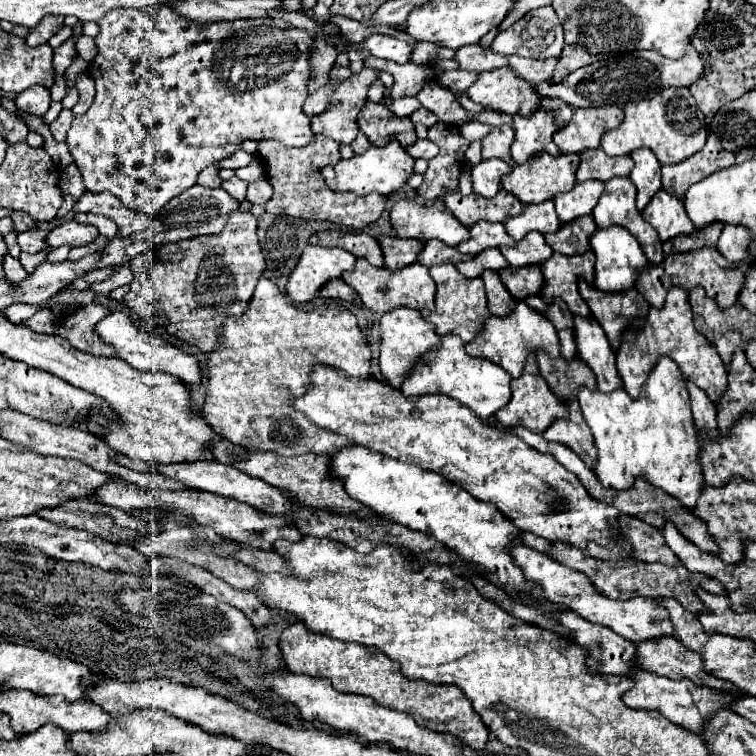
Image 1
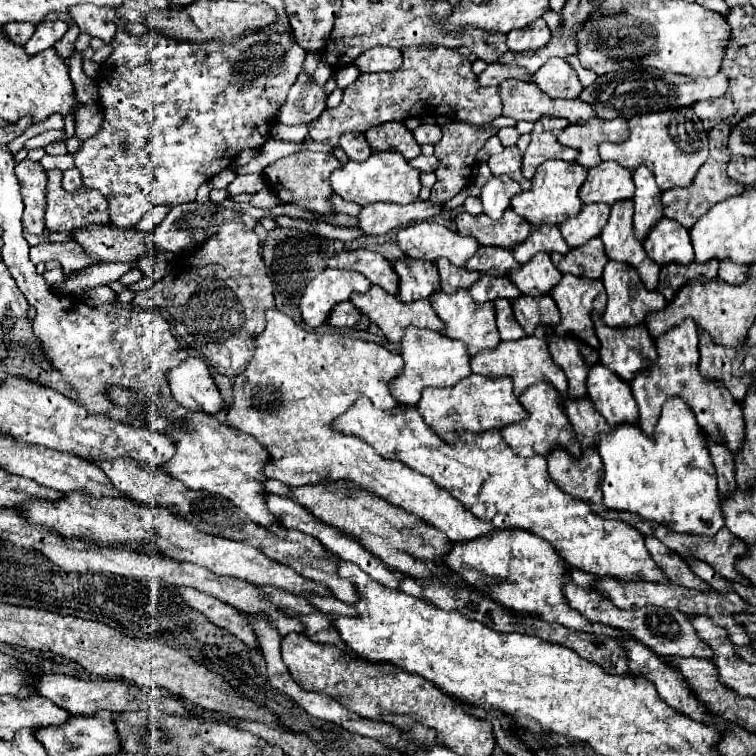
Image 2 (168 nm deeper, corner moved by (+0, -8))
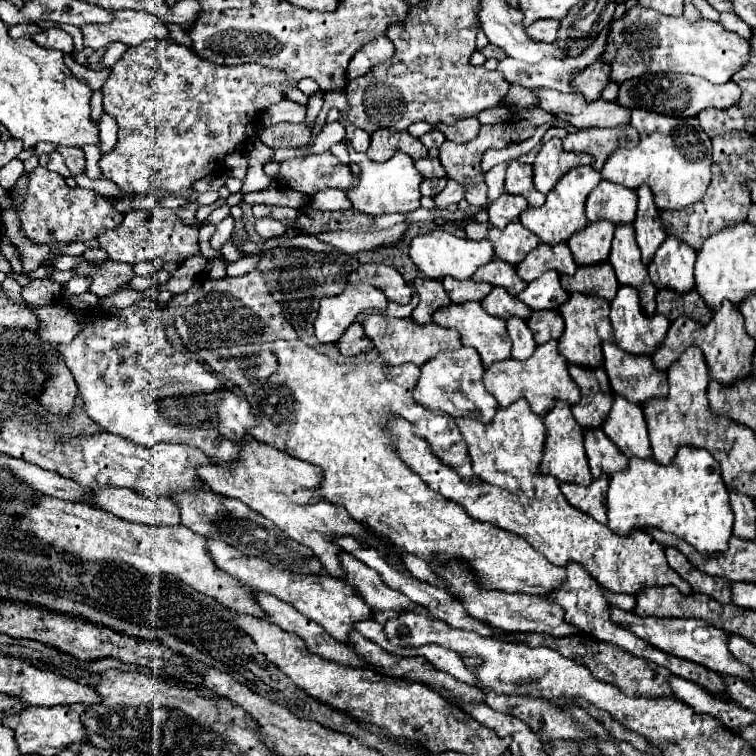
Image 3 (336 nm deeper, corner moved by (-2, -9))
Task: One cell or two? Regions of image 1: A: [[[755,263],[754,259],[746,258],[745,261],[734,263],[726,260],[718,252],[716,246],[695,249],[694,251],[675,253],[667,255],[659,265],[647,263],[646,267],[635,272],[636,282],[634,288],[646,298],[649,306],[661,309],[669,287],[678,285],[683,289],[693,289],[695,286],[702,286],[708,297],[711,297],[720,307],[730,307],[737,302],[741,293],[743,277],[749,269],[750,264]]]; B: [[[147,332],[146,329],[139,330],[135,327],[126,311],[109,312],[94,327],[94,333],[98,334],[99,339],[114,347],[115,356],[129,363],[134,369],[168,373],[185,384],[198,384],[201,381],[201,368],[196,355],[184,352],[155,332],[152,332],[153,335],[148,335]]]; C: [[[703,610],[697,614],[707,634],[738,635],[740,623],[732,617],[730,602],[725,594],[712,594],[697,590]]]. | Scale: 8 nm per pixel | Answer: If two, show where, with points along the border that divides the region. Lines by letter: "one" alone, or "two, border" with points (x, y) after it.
A: one
B: one
C: one

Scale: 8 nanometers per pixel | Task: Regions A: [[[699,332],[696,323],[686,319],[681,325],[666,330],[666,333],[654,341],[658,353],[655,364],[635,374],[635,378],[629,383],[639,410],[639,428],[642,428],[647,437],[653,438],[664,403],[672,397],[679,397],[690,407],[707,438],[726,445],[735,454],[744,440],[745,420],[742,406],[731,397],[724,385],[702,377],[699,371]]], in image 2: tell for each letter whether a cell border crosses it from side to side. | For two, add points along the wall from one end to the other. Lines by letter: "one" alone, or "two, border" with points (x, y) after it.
A: one

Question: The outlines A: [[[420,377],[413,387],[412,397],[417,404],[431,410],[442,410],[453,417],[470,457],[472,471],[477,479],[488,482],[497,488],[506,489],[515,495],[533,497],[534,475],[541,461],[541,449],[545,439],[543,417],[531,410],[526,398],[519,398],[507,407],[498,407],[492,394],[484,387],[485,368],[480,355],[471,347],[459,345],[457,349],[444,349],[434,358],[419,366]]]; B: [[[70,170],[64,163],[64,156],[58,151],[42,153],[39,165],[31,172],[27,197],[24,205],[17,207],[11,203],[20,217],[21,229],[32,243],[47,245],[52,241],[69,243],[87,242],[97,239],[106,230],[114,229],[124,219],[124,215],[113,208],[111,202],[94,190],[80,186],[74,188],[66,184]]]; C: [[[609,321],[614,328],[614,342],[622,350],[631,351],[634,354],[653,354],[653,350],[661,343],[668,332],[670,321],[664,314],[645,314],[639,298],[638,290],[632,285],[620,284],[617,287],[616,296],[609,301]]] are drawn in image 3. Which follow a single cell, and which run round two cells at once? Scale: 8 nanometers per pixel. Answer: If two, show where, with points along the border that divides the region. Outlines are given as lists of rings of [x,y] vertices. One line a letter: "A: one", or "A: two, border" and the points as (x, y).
A: two, border (499, 407), (487, 422), (480, 417), (470, 414), (453, 417)
B: two, border (39, 165), (57, 171), (65, 178)
C: one

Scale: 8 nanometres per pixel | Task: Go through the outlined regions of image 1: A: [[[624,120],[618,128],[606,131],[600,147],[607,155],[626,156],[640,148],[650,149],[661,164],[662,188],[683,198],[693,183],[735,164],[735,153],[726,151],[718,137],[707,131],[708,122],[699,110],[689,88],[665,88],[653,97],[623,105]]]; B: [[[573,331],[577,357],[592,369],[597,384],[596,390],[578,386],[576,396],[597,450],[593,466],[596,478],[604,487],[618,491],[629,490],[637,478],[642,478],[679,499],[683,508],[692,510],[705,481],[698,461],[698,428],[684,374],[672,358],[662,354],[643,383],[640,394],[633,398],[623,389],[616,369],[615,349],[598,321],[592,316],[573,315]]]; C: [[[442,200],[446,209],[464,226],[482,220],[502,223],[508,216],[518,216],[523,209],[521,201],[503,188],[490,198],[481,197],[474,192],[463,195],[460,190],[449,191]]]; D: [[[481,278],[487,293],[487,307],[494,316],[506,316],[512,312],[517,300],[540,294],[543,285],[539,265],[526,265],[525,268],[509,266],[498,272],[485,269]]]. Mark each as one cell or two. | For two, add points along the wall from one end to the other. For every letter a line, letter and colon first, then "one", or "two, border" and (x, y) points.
A: two, border (709, 134), (701, 149), (676, 163), (661, 164)
B: two, border (597, 388), (604, 392), (613, 391), (618, 387), (622, 388)
C: one
D: two, border (498, 272), (499, 280), (516, 300)

